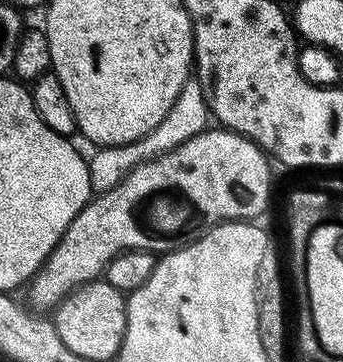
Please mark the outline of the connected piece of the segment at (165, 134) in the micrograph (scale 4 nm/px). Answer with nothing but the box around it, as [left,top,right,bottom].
[87,78,208,193]

